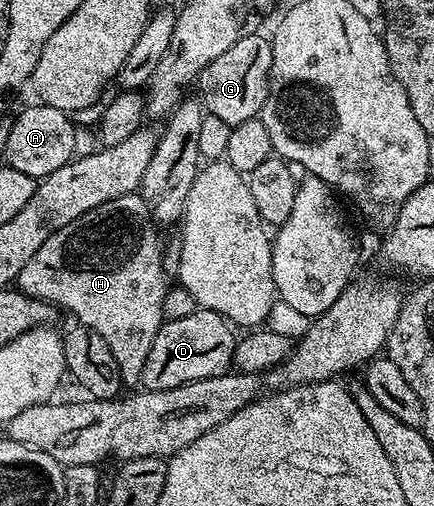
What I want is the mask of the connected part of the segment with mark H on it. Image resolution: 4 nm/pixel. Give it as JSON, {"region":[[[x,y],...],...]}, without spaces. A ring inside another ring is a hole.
{"region":[[[138,192],[121,195],[112,202],[101,203],[49,235],[49,239],[37,248],[33,257],[21,268],[17,278],[20,293],[47,301],[60,310],[68,309],[76,322],[97,331],[97,335],[109,343],[109,351],[113,351],[113,359],[117,359],[119,374],[127,387],[138,386],[142,382],[149,347],[153,347],[153,339],[165,320],[163,300],[167,297],[167,277],[163,274],[158,232],[160,230],[143,196]]]}

